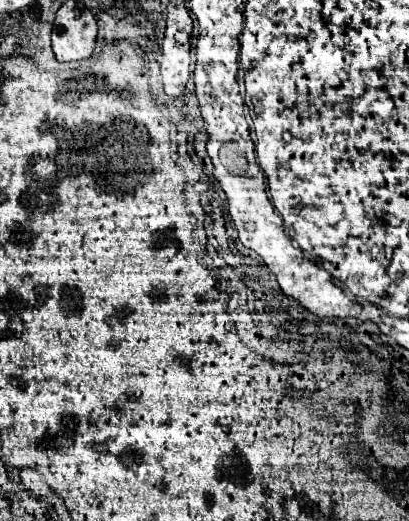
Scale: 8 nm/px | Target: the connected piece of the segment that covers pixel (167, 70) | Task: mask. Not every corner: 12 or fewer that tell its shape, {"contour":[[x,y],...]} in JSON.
{"contour":[[163,41],[165,93],[179,97],[189,79],[191,43]]}

